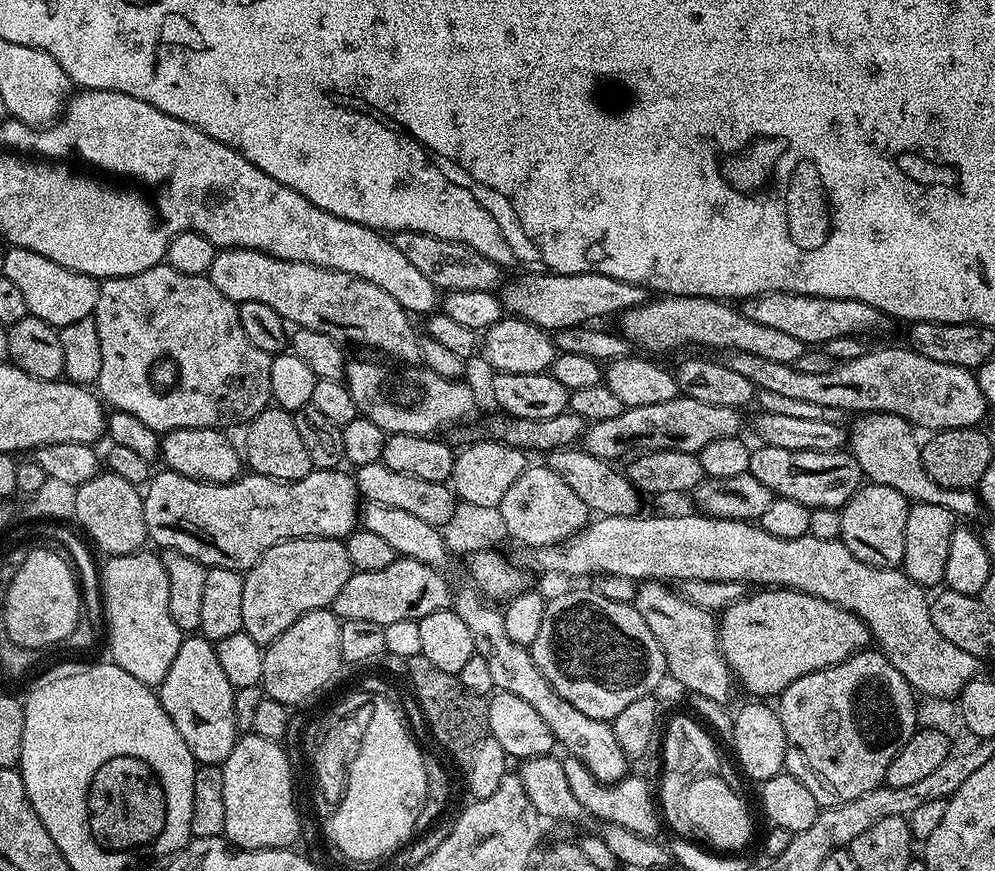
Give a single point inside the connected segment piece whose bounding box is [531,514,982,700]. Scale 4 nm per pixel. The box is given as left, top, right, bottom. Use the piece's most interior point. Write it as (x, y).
(643, 548)

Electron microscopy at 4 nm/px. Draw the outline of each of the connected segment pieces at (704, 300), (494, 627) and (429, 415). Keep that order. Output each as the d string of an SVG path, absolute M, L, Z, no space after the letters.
M664 294L659 298L649 299L647 304L619 313L619 320L618 328L625 339L637 349L648 354L672 352L675 348L686 347L687 344L697 344L700 348L717 348L721 354L749 352L758 354L761 358L770 358L774 362L795 364L796 359L806 350L806 345L798 342L798 338L793 338L783 330L774 330L771 326L762 326L758 322L753 322L751 318L746 318L746 314L740 312L739 307L723 300L712 300L709 296L669 296Z
M467 586L460 593L453 595L450 600L451 607L466 622L466 627L470 629L470 635L474 638L476 655L481 656L490 669L490 674L494 678L494 689L496 692L506 694L518 694L525 702L530 702L538 714L542 714L546 726L554 734L557 745L567 755L578 758L590 770L590 774L603 784L617 784L618 781L629 775L630 759L618 744L611 723L607 720L589 718L582 714L582 710L570 706L554 686L538 670L534 662L531 651L525 645L511 641L506 634L506 622L504 613L493 601L485 598L480 589L475 586Z
M349 359L344 366L344 380L354 398L357 413L370 418L370 422L374 422L374 426L378 426L385 434L401 432L430 436L439 433L439 428L448 428L451 424L466 419L476 408L476 396L472 393L471 386L464 384L463 379L447 380L442 378L442 374L434 374L434 370L423 366L396 366L391 372L386 365L375 364L372 360Z

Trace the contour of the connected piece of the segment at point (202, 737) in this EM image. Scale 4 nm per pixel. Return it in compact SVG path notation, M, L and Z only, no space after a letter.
M199 634L181 639L178 654L170 666L170 674L158 685L160 705L170 714L182 742L190 746L190 754L197 765L219 764L234 750L238 729L234 718L236 689L226 678L218 663L216 645Z

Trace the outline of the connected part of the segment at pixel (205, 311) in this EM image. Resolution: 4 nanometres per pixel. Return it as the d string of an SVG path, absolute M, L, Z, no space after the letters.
M161 262L156 267L146 270L142 274L134 274L133 276L116 276L112 280L105 280L100 285L100 293L98 294L98 306L94 313L94 319L98 326L98 340L102 342L102 374L98 381L98 392L102 397L105 405L111 406L117 412L125 412L126 414L134 414L134 418L138 418L142 422L146 422L146 426L150 426L157 434L165 432L173 432L179 428L219 428L221 430L231 429L231 424L243 425L245 422L253 420L255 416L263 408L269 407L273 403L272 391L270 390L270 366L272 365L272 356L267 352L258 350L258 346L254 346L254 342L250 342L250 338L246 338L246 330L242 330L242 322L238 318L238 307L233 304L230 298L226 298L222 294L222 290L218 290L218 286L214 286L207 275L191 276L190 274L182 274L178 270L174 270L167 264Z

